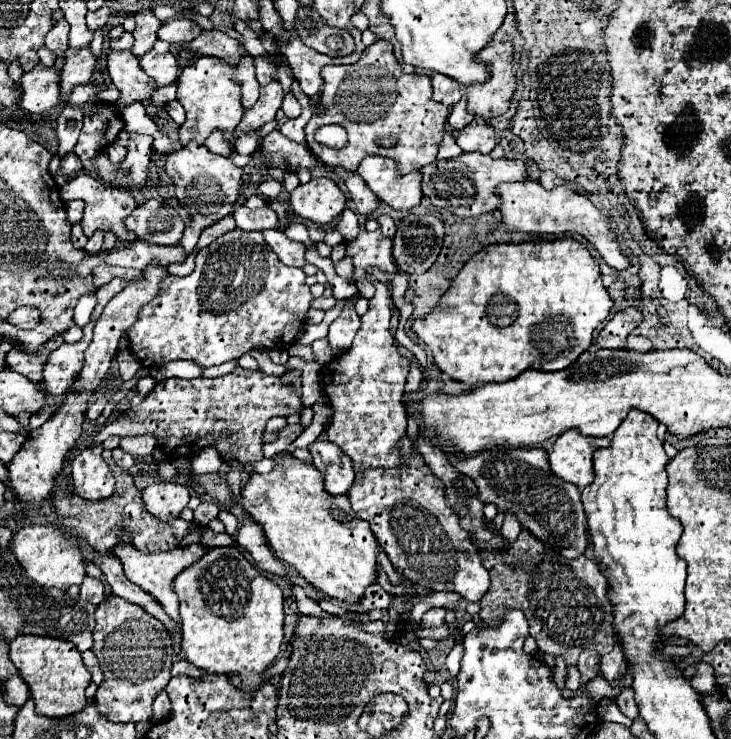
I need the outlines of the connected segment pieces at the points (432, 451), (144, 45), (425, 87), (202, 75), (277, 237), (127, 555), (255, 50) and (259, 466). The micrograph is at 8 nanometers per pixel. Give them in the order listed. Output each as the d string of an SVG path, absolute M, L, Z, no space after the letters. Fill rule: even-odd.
M418 435L416 449L432 473L444 481L446 499L460 515L460 525L478 545L484 567L490 573L490 589L480 601L480 619L488 625L496 625L506 611L522 611L528 621L528 633L536 639L538 649L542 653L550 653L552 657L562 655L568 665L576 665L578 655L584 649L596 649L600 657L610 653L614 647L612 605L606 597L606 577L600 573L596 563L586 555L574 561L566 561L554 549L540 545L536 537L524 531L512 545L508 545L502 535L494 531L492 523L486 525L482 521L484 503L478 499L474 481L458 473L456 467L446 459L446 453L426 441L422 435Z
M140 7L136 13L136 29L132 31L136 43L134 43L134 49L132 53L136 57L142 57L144 53L148 53L152 47L154 47L154 41L158 39L156 33L160 29L160 21L156 19L156 15L152 13L150 7Z
M376 41L364 49L362 57L354 65L328 65L322 69L322 95L320 101L328 107L328 113L314 115L304 131L310 151L328 167L342 167L346 171L356 171L360 161L368 155L388 157L398 165L396 175L412 173L430 165L436 159L438 145L444 137L448 107L432 101L432 83L424 73L404 73L394 57L394 47L390 41ZM322 125L340 125L348 133L348 145L342 149L332 149L328 145L314 141L314 131ZM382 135L396 135L396 147L380 147L376 139Z
M198 57L188 67L182 69L178 85L178 101L186 109L186 121L180 125L180 145L186 147L188 141L204 143L210 133L222 131L224 139L232 143L232 131L240 123L244 109L240 105L240 87L230 79L236 67L228 65L224 59Z
M270 229L270 231L264 231L262 233L266 243L274 249L274 253L278 255L278 259L284 263L284 265L292 265L292 267L304 267L306 261L304 261L304 245L298 243L298 241L290 241L282 231L278 229Z
M194 543L188 547L180 547L180 549L172 549L172 551L160 551L160 553L150 553L144 555L138 549L128 549L128 545L118 545L114 549L114 555L122 561L124 565L124 573L126 577L136 583L138 587L142 587L146 593L150 593L166 611L166 615L174 621L174 629L172 629L172 639L174 639L174 653L180 653L180 641L182 641L182 631L180 631L180 615L178 615L178 597L174 593L172 581L176 579L176 575L180 571L184 571L188 565L192 565L194 561L198 561L202 555L206 553L202 543Z
M237 21L234 24L234 28L244 37L244 46L250 55L254 58L267 55L260 39L257 37L256 33L246 25L246 23Z
M264 457L262 461L258 461L254 465L246 465L244 473L268 473L268 471L272 471L272 467L274 467L274 459Z

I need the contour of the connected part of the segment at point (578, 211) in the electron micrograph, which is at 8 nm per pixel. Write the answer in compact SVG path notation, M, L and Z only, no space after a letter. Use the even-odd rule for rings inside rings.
M526 179L524 183L504 183L498 189L498 195L502 199L500 213L502 213L502 223L510 231L524 231L524 233L550 233L550 235L562 235L562 233L576 233L586 237L588 243L594 245L594 249L602 255L602 259L618 269L624 271L630 267L630 259L624 255L616 241L616 233L610 229L608 217L600 213L598 207L592 205L592 201L566 185L554 187L554 189L544 189L540 183Z

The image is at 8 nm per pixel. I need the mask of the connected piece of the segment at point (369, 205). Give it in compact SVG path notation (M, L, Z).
M332 169L332 171L344 179L360 215L370 215L380 207L380 199L368 189L368 185L364 185L364 179L360 179L356 173L344 173L342 169Z

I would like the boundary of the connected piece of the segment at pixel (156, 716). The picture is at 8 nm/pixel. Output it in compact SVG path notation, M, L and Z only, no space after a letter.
M162 691L162 693L156 697L156 701L153 703L152 710L153 716L151 720L153 723L159 723L170 715L172 705L170 699L168 699L168 695L166 695L166 691Z

